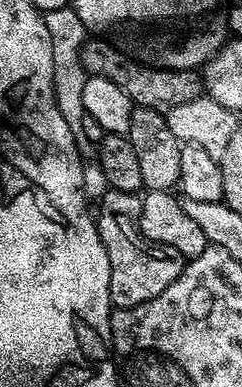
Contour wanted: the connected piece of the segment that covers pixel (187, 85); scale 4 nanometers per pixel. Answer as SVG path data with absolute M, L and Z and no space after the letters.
M106 37L87 38L83 48L80 49L80 59L86 74L104 77L104 81L120 85L120 89L128 93L135 107L147 107L165 113L176 109L176 105L196 101L204 94L204 79L197 70L173 71L171 67L155 67L127 53L119 44Z

